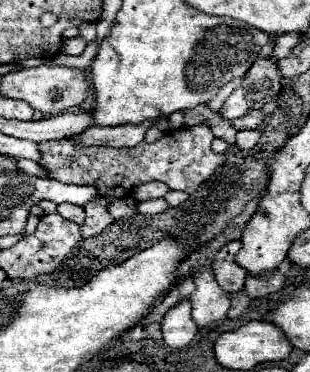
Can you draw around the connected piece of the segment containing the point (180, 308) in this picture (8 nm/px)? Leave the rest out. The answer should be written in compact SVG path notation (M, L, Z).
M180 300L162 318L162 338L170 348L184 348L192 342L198 328L190 314L190 300Z

